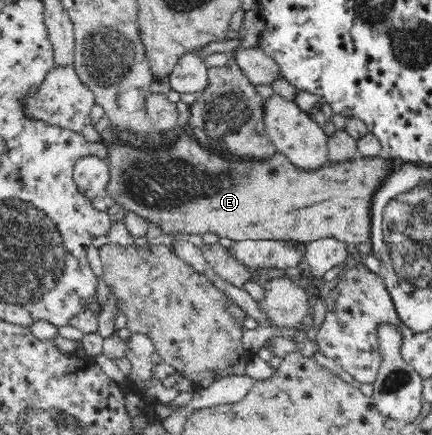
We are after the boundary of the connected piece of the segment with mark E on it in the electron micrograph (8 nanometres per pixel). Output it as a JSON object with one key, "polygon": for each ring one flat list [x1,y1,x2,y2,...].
{"polygon":[[184,135,174,142,172,147,167,150,153,149,140,151,126,146,114,146,110,151,109,163,111,178,108,182,105,195,109,196,113,203,121,206,125,212,134,211,141,215,146,222,152,221,156,225,160,225,164,233,183,233,184,236,203,233,216,233,220,237,228,237,234,241,242,240,262,240,262,239,281,239,282,241,297,241,297,243,310,243,326,237,333,237,339,239,344,243,356,244,366,243,371,241,371,207,373,206,374,194,377,194,377,189,385,182,385,179,391,174,393,170,394,160,386,155,376,156,373,158,358,157,342,163,326,164,317,170,304,170,292,163,281,153,276,152,270,159,262,160,238,160,234,156,231,159,217,157,216,154,206,150,204,146,200,146,194,138]]}

